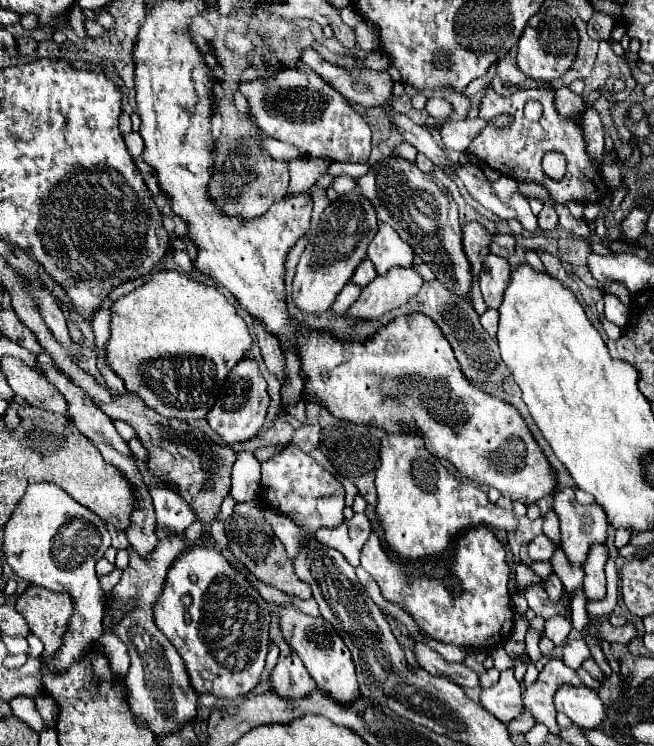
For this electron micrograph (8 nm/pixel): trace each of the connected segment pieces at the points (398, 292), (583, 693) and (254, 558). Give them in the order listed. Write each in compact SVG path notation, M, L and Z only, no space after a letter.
M414 266L408 268L390 268L384 276L376 276L360 294L360 298L350 306L350 316L354 318L378 318L388 310L394 310L402 304L406 304L418 290L422 288L424 278L414 270Z
M586 686L560 688L560 692L554 696L554 704L558 712L564 712L576 726L586 730L602 728L606 720L606 710L598 698L598 692Z
M236 502L234 514L224 522L226 526L226 536L228 536L228 546L234 552L234 556L252 572L256 574L262 582L274 586L276 590L296 596L300 600L308 600L312 596L312 590L308 588L306 582L302 582L296 572L292 562L286 556L286 550L282 542L270 532L270 526L264 522L264 518L254 518L254 516L264 516L264 510L260 502Z

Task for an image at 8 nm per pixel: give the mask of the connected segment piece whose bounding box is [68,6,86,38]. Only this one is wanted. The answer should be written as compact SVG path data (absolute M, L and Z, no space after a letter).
M74 6L74 10L70 10L70 16L68 16L68 18L72 20L72 26L74 26L74 30L78 32L78 36L80 36L80 38L86 38L86 32L84 32L84 26L82 26L84 16L82 16L82 12L80 12L78 6Z

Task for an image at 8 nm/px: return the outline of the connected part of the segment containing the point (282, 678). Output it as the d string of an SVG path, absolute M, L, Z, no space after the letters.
M292 652L290 656L280 656L274 672L266 678L272 682L272 690L276 690L276 694L288 698L308 696L308 692L316 688L316 682L308 674L296 652Z

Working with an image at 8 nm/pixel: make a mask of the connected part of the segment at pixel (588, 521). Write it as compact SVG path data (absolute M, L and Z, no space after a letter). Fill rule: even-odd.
M572 488L554 492L554 512L560 520L562 548L574 566L582 566L592 542L606 542L608 522L596 504L578 504Z

